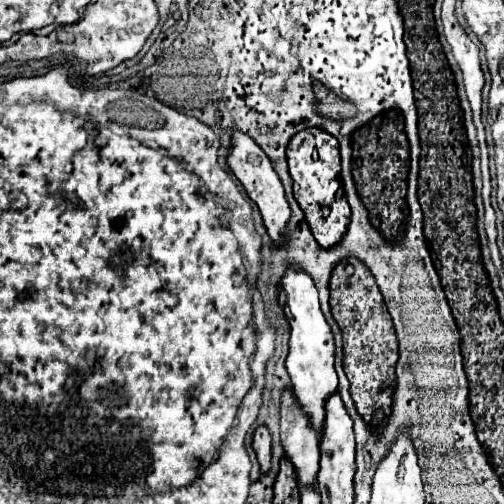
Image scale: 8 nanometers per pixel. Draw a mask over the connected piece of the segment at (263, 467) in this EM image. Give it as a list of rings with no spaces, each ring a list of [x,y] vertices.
[[[258,427],[256,433],[254,433],[254,451],[256,451],[256,457],[258,457],[258,463],[260,463],[260,471],[266,473],[270,469],[270,457],[272,457],[272,447],[270,447],[272,439],[270,439],[270,433],[266,427]]]

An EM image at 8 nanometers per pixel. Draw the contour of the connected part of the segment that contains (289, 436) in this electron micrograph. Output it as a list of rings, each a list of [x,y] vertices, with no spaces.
[[[284,391],[282,397],[282,419],[280,419],[280,439],[286,459],[296,469],[296,479],[300,487],[314,487],[318,461],[320,461],[320,437],[310,427],[310,421],[298,407],[292,391]]]

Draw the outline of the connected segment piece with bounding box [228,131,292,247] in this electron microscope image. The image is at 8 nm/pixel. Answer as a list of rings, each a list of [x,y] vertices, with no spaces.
[[[234,131],[232,149],[230,149],[230,155],[228,155],[228,165],[234,171],[234,175],[238,177],[238,181],[244,185],[248,197],[258,205],[258,209],[262,213],[262,219],[264,219],[264,225],[266,225],[268,235],[274,241],[274,245],[284,247],[284,243],[286,243],[284,235],[288,233],[286,223],[290,221],[292,209],[290,209],[290,203],[288,203],[288,199],[284,195],[282,181],[276,175],[270,159],[264,155],[264,151],[248,135],[244,135],[242,131]]]

